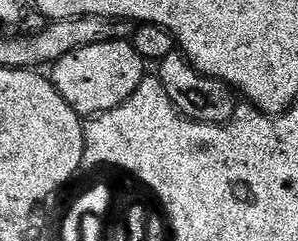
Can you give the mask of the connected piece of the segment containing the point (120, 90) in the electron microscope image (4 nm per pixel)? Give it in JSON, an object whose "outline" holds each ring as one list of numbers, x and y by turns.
{"outline":[[128,39,103,41,95,45,83,45,75,53,67,53,58,63,52,64,53,87,61,94,63,101,71,105,78,115,92,117,102,115,127,101,135,89,147,78,147,64]]}

